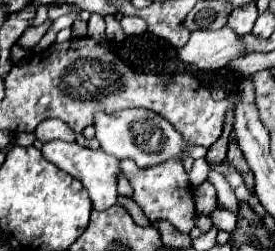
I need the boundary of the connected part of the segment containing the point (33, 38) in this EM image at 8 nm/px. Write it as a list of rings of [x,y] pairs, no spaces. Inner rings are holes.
[[[39,25],[37,29],[29,29],[29,33],[23,33],[23,35],[19,37],[17,45],[23,47],[23,49],[33,49],[33,47],[41,41],[41,37],[45,35],[47,29],[49,29],[49,25]]]

